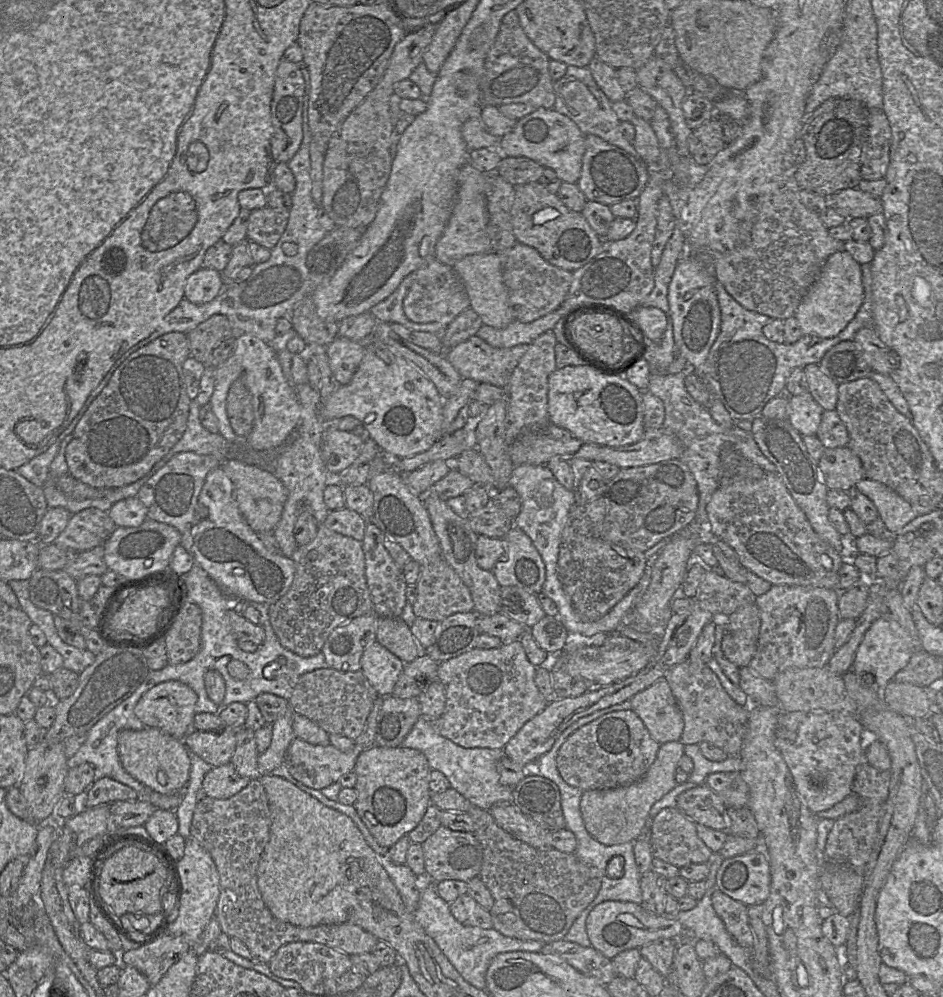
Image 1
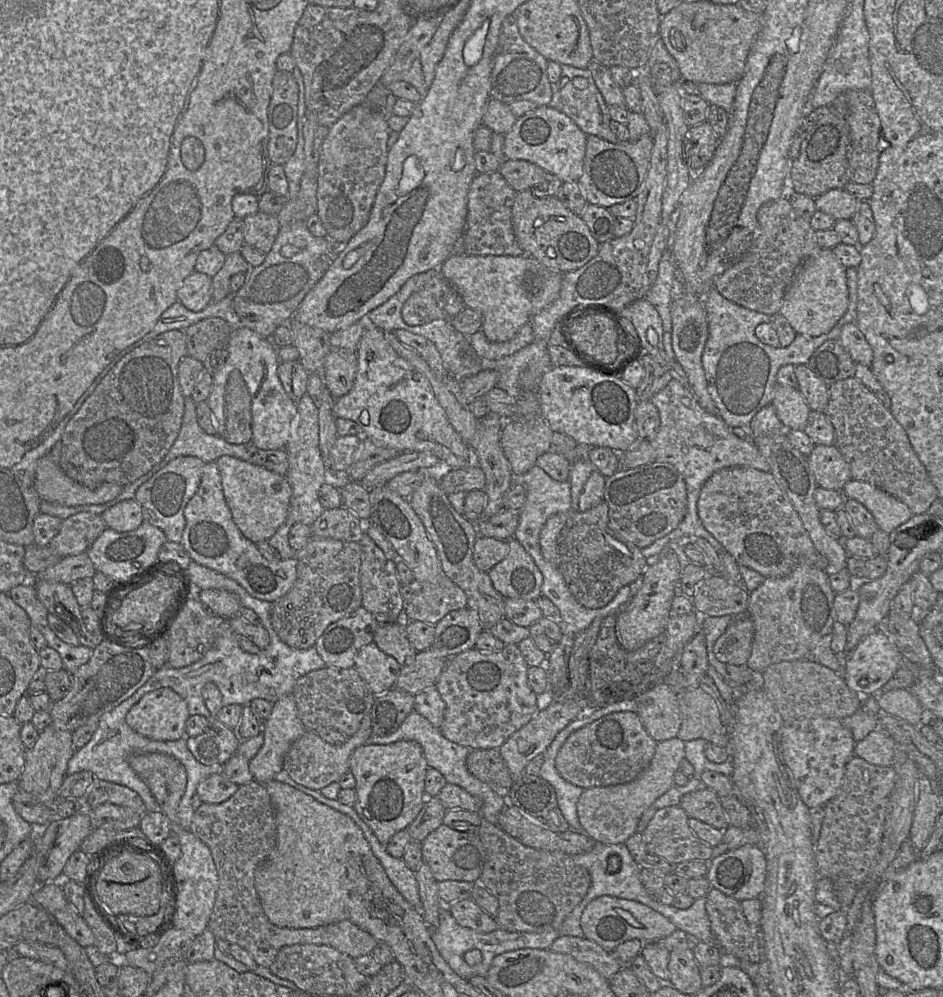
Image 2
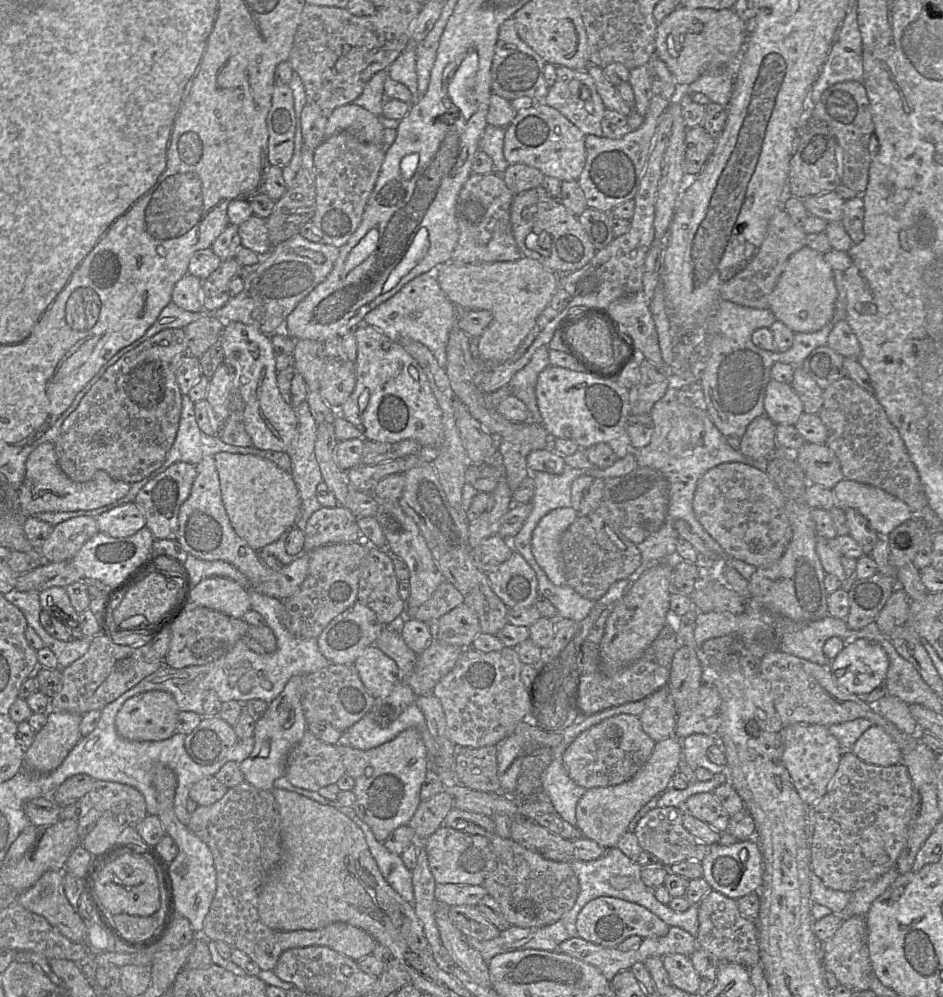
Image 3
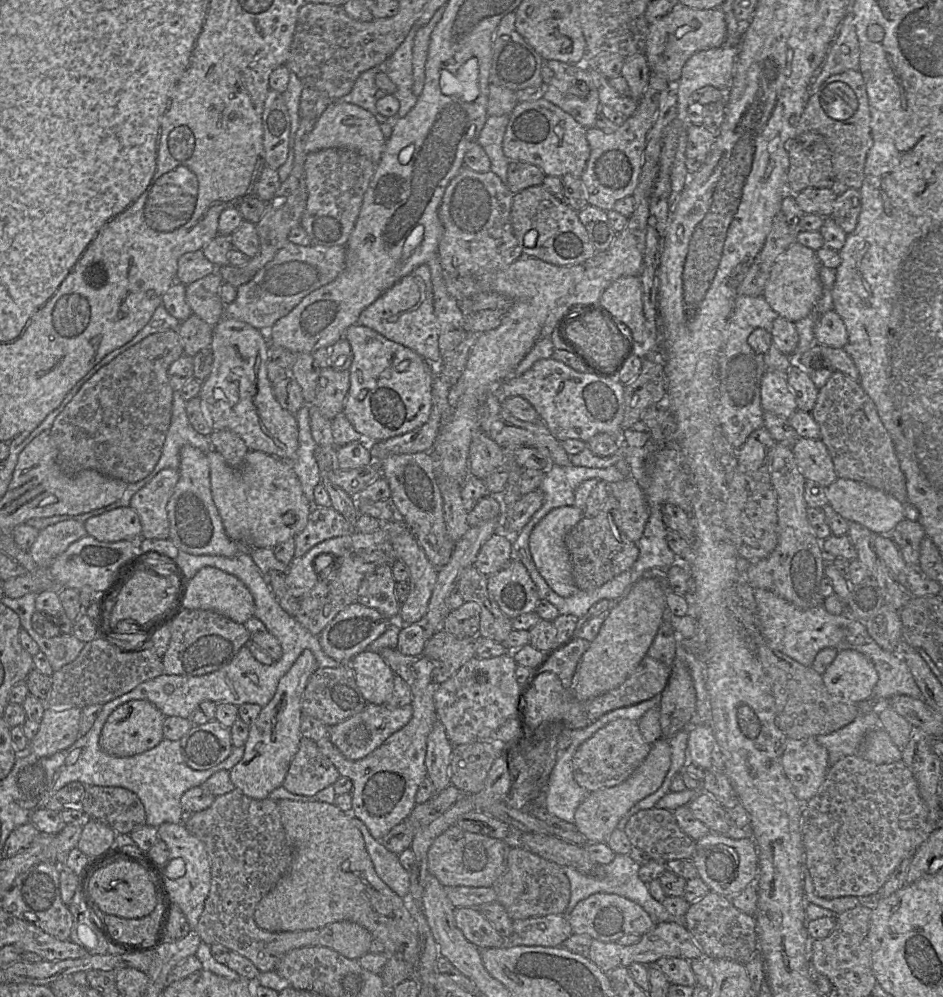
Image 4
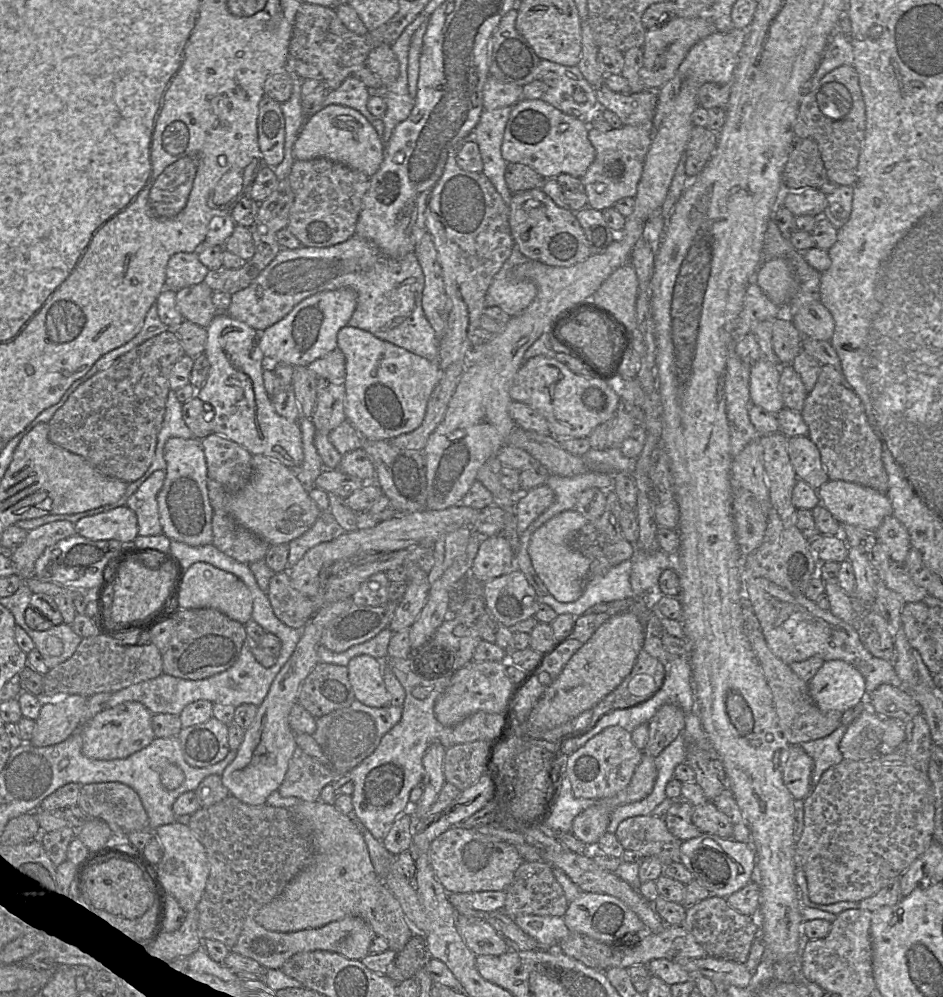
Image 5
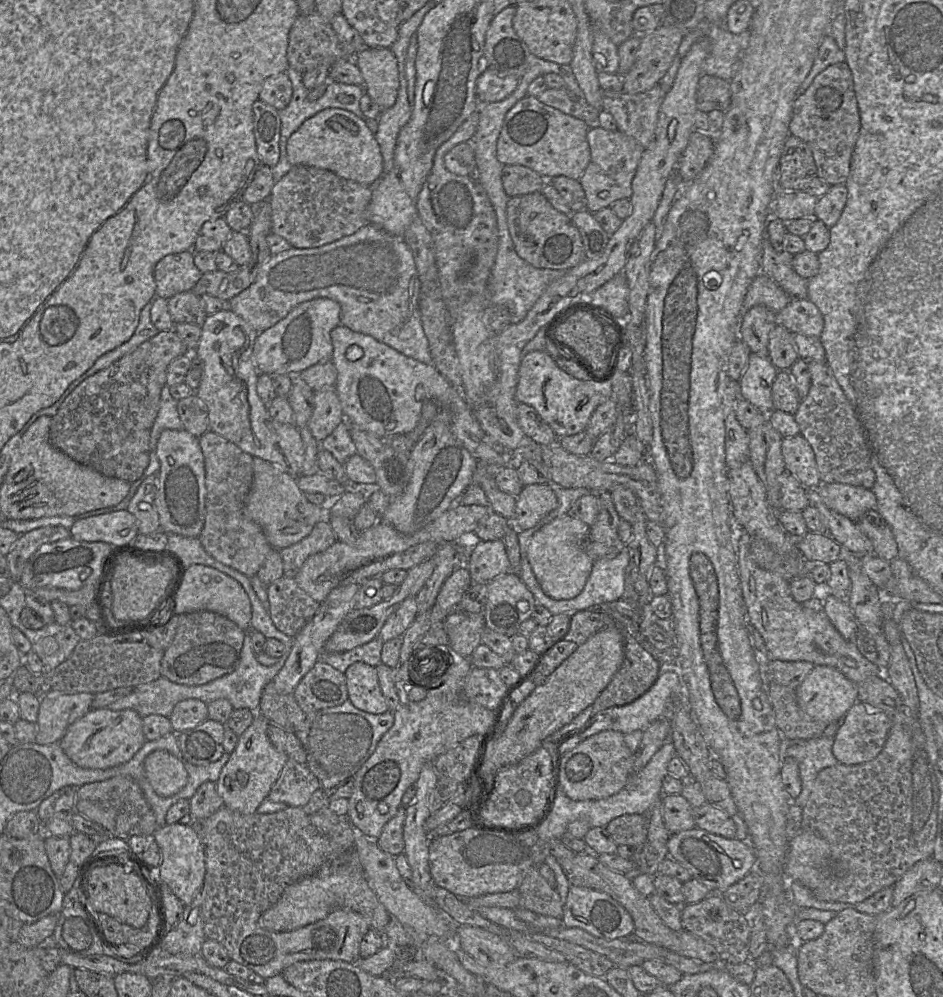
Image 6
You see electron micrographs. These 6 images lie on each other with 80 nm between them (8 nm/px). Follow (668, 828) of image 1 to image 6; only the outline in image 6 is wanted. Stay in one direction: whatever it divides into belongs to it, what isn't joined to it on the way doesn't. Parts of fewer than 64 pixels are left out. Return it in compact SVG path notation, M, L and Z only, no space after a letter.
M640 814L622 815L612 820L605 829L618 846L642 847L647 838L648 817Z

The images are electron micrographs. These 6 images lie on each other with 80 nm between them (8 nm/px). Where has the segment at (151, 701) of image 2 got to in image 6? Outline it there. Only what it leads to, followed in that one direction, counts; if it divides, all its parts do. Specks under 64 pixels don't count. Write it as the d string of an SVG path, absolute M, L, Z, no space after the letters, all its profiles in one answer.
M109 708L91 709L71 724L59 745L79 767L107 769L130 761L147 741L143 733L143 718L132 709L112 711Z

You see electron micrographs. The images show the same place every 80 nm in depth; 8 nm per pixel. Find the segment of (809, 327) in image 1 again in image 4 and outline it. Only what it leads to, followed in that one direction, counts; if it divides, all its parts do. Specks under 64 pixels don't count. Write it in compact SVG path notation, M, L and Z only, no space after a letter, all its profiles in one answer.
M797 242L777 258L763 296L780 317L796 323L815 310L823 292L819 276L820 266L816 251Z

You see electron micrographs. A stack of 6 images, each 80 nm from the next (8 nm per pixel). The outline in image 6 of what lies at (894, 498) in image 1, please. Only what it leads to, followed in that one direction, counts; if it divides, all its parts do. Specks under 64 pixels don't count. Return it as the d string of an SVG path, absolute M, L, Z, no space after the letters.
M830 483L822 484L818 491L829 508L854 522L869 510L876 508L876 496L871 489Z

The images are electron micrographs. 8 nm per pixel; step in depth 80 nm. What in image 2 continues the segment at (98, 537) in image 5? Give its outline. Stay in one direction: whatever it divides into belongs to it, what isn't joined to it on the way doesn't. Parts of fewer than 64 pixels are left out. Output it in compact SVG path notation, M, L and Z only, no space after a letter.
M127 499L101 514L107 528L117 532L136 530L143 522L142 507L135 499Z

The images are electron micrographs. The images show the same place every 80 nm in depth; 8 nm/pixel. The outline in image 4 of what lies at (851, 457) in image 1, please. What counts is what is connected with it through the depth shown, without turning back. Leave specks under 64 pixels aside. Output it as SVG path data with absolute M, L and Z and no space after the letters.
M799 437L791 449L797 466L806 479L827 487L838 478L831 455L820 439Z

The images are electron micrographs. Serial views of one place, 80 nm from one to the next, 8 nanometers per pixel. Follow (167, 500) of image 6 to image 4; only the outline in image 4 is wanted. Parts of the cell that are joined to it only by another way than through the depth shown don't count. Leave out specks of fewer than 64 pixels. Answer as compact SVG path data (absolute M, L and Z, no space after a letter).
M185 445L180 451L179 480L167 506L170 524L169 538L175 546L193 555L235 557L241 553L238 544L230 539L211 494L210 465L207 454L194 446Z

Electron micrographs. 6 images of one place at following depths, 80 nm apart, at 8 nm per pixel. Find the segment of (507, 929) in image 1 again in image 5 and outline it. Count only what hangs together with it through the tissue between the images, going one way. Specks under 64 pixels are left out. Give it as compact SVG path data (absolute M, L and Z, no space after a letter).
M523 861L514 874L511 884L505 889L504 913L510 917L538 915L563 917L568 907L563 888L553 875L553 867L546 861Z

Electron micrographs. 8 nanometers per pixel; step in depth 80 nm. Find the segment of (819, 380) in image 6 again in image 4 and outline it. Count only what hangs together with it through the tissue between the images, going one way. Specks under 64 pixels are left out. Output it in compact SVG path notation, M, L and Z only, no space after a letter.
M834 371L819 389L810 413L820 427L820 440L831 455L838 478L865 483L908 505L906 479L900 468L892 437L884 426L876 405L859 381L840 371Z

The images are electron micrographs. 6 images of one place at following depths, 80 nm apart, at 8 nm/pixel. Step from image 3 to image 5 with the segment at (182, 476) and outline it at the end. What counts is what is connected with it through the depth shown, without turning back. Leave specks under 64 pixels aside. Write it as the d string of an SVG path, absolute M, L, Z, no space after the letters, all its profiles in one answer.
M157 470L128 499L127 505L138 519L138 535L157 536L163 533L157 495L166 477L165 470Z

